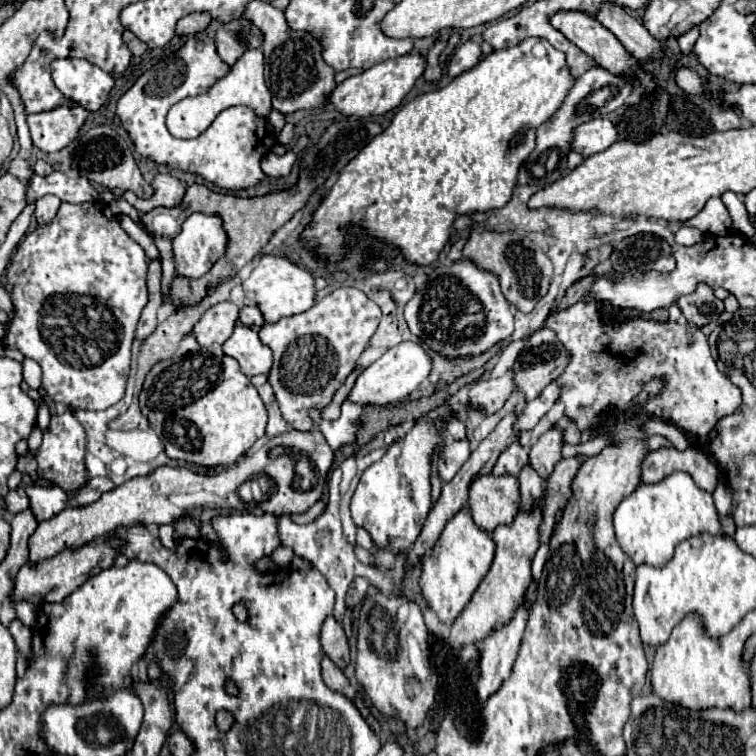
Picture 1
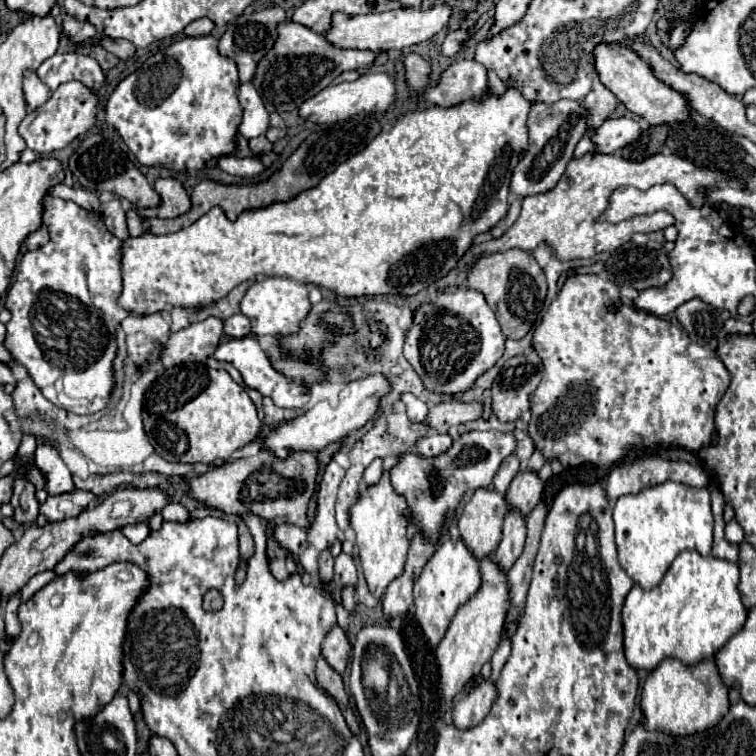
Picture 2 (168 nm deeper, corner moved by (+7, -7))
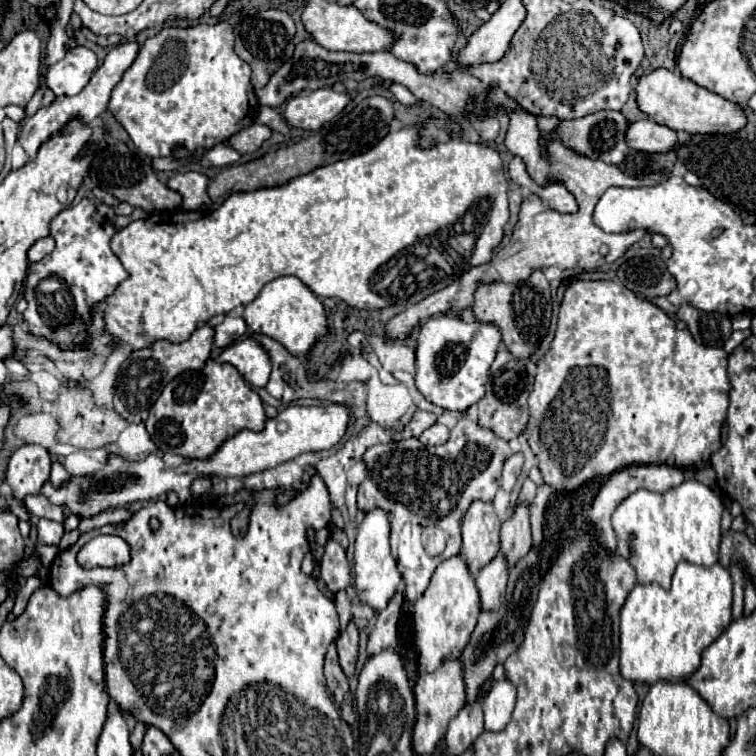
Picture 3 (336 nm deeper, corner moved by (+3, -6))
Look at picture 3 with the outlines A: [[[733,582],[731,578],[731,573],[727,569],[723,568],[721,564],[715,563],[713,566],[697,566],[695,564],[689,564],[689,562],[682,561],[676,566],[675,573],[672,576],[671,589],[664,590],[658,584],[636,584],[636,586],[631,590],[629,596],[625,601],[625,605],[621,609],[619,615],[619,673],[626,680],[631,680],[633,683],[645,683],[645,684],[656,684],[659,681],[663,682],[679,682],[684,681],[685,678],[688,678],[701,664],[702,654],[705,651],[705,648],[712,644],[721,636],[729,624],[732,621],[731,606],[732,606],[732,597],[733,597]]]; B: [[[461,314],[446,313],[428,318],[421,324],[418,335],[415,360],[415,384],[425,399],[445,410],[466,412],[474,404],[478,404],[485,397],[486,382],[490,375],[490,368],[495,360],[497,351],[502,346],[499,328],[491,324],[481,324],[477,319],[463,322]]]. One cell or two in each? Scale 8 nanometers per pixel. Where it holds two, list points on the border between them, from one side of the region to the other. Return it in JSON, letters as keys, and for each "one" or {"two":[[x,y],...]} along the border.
{"A":"one","B":"one"}

